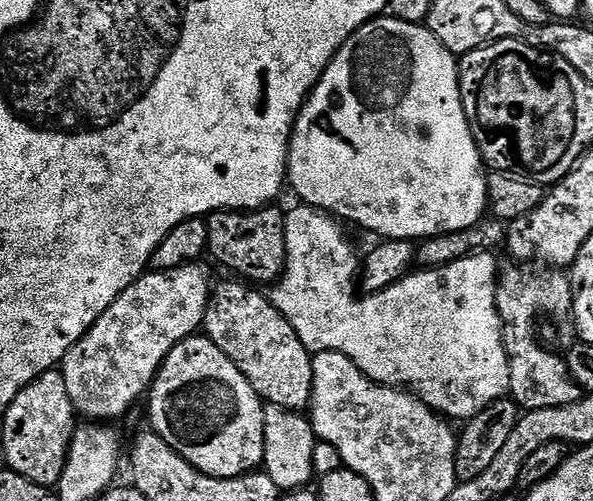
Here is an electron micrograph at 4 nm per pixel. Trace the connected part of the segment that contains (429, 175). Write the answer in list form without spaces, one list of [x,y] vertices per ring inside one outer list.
[[[390,16],[374,18],[373,21],[357,28],[357,32],[353,32],[353,36],[349,36],[349,40],[345,40],[345,44],[335,53],[321,80],[307,97],[306,104],[299,109],[295,119],[295,131],[291,134],[291,147],[287,153],[287,182],[290,189],[291,186],[295,189],[295,194],[299,197],[296,199],[302,205],[314,206],[315,209],[322,210],[324,214],[334,216],[344,223],[352,222],[363,230],[372,230],[373,233],[380,234],[378,237],[383,240],[426,240],[435,238],[438,234],[452,234],[465,228],[473,228],[478,222],[483,221],[489,210],[487,179],[479,146],[465,116],[456,55],[450,54],[426,25],[397,20]]]

